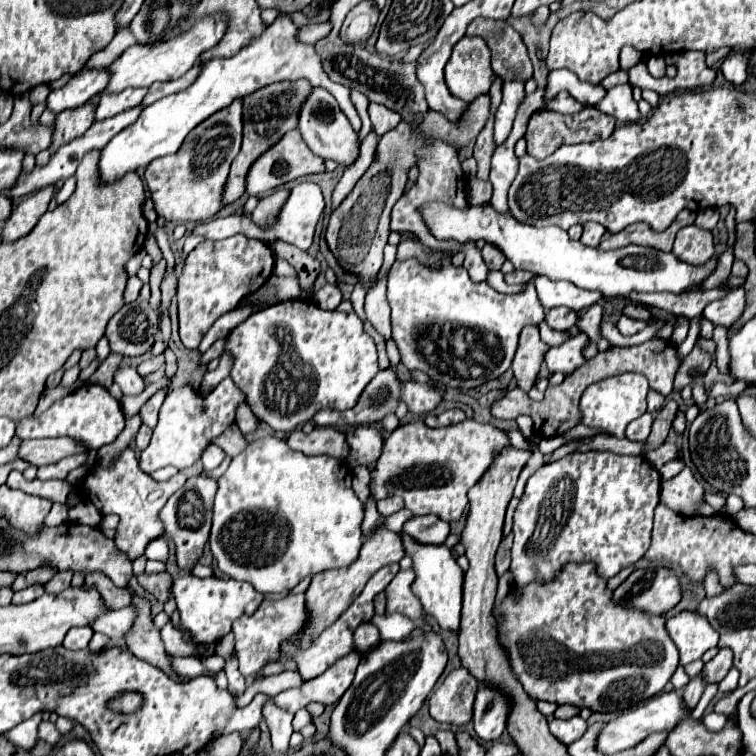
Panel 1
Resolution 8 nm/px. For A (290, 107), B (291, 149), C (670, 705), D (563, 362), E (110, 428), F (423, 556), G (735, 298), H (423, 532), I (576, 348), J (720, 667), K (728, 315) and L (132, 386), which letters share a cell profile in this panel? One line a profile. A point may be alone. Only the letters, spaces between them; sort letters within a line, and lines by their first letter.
A
B
C
D I
E
F
G K
H
J
L

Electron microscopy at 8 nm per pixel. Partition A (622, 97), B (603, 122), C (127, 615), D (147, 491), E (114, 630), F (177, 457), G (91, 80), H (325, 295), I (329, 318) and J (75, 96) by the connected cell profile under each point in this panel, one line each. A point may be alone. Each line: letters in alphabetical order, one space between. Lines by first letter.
A
B
C E
D
F
G J
H
I

